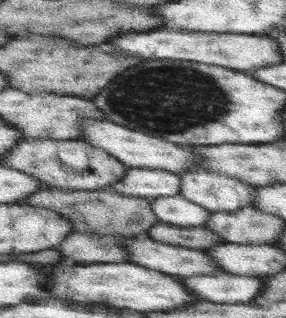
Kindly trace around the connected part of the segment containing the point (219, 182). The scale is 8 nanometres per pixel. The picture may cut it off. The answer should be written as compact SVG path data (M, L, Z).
M196 169L180 176L178 194L211 212L234 212L252 206L256 187L224 173Z

